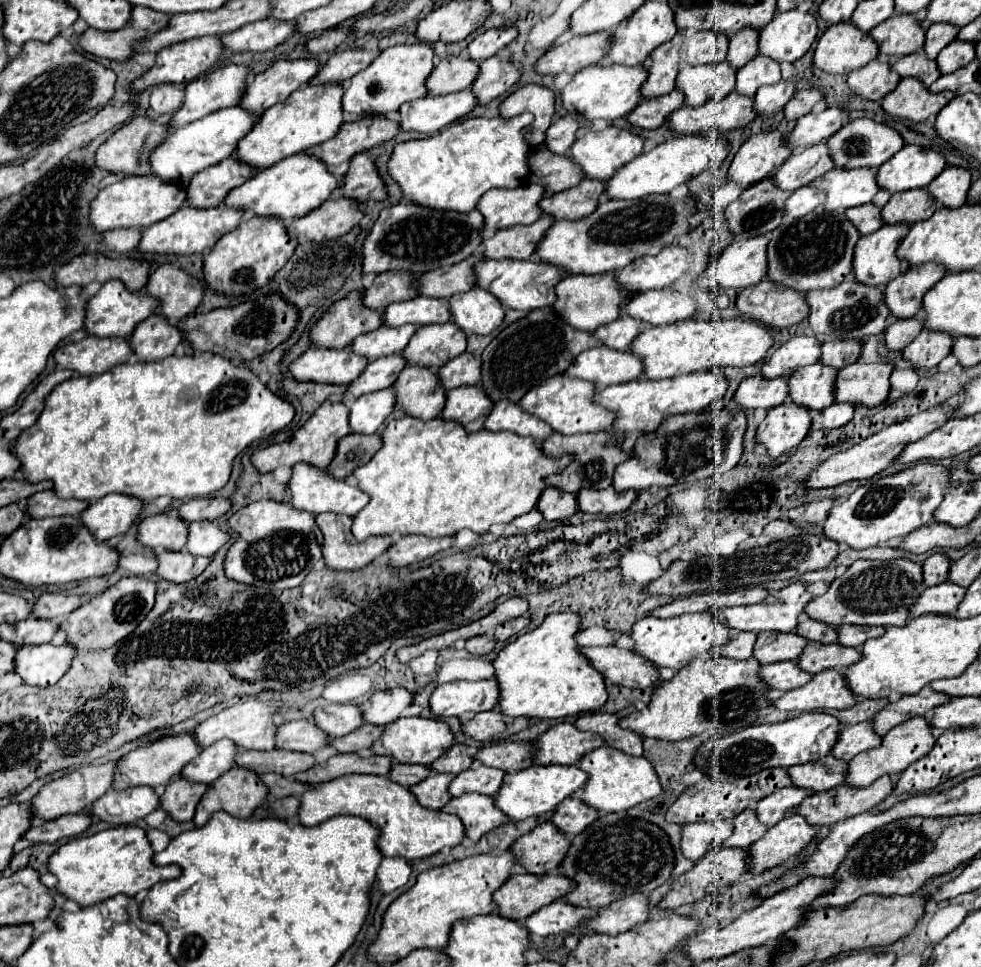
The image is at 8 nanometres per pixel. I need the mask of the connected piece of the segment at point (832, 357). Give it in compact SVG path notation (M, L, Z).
M843 339L843 341L831 341L821 345L821 361L823 365L829 365L833 369L843 369L857 361L861 353L861 345L855 339Z

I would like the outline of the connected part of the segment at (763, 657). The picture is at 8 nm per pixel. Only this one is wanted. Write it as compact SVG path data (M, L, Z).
M769 631L769 633L761 633L757 637L753 657L761 665L777 663L777 661L785 661L785 659L797 659L803 653L805 645L807 645L807 641L803 637L797 637L797 633Z

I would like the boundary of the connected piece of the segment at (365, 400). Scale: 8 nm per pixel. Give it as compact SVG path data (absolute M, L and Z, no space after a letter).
M391 389L361 395L349 409L351 433L361 433L361 435L375 433L379 425L393 411L393 405L395 405L395 397Z

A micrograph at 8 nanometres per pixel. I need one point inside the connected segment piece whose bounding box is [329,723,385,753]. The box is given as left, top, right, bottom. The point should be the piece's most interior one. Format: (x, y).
(362, 739)

